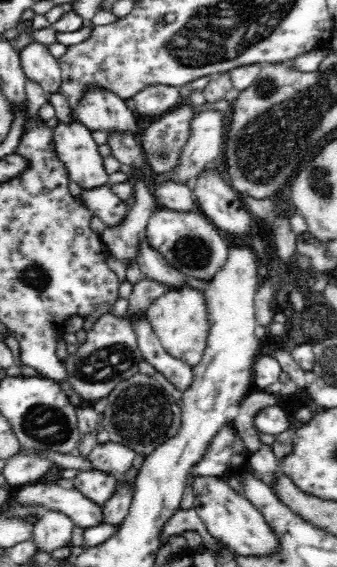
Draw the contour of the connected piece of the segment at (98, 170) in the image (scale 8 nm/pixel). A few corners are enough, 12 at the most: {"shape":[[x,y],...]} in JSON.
{"shape":[[91,129],[53,130],[56,155],[81,189],[110,184]]}

